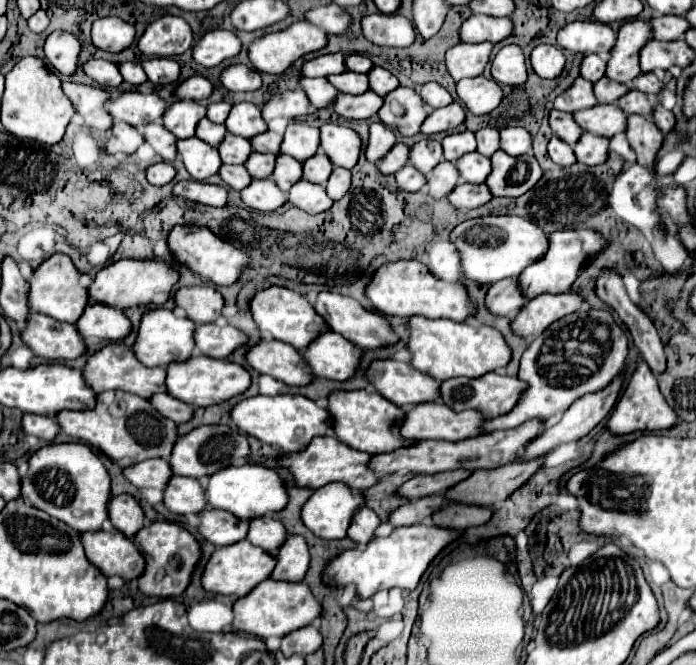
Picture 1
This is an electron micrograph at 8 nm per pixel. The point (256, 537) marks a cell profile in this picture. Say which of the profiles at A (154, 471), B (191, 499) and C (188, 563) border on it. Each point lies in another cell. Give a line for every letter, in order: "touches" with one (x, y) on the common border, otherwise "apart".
A: apart
B: apart
C: apart

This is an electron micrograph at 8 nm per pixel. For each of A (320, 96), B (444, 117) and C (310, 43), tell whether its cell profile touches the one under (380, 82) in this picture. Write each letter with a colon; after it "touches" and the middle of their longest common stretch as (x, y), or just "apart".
A: apart
B: apart
C: apart

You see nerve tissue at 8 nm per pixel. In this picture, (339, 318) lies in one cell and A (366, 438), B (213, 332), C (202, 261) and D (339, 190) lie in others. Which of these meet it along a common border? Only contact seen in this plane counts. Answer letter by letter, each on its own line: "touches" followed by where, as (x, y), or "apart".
A: apart
B: apart
C: apart
D: apart

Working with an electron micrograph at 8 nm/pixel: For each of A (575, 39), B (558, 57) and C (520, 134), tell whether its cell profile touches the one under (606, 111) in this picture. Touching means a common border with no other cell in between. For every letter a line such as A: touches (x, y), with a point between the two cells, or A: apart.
A: apart
B: apart
C: apart

